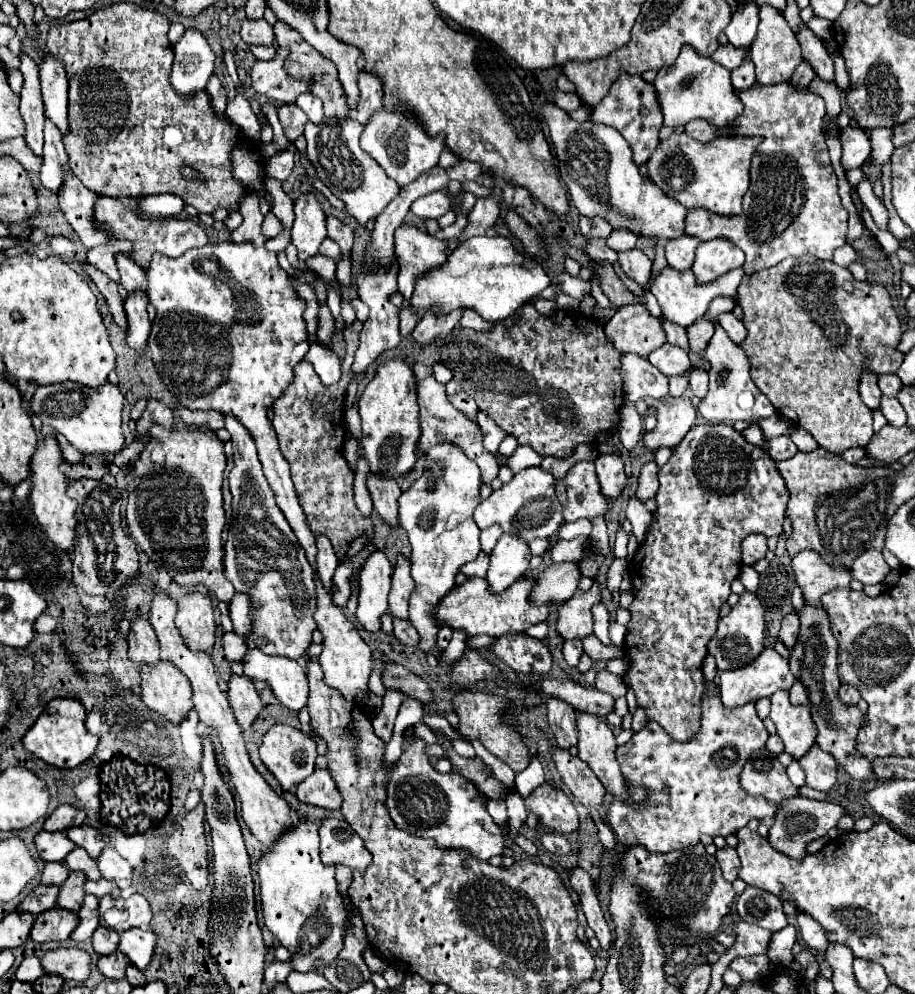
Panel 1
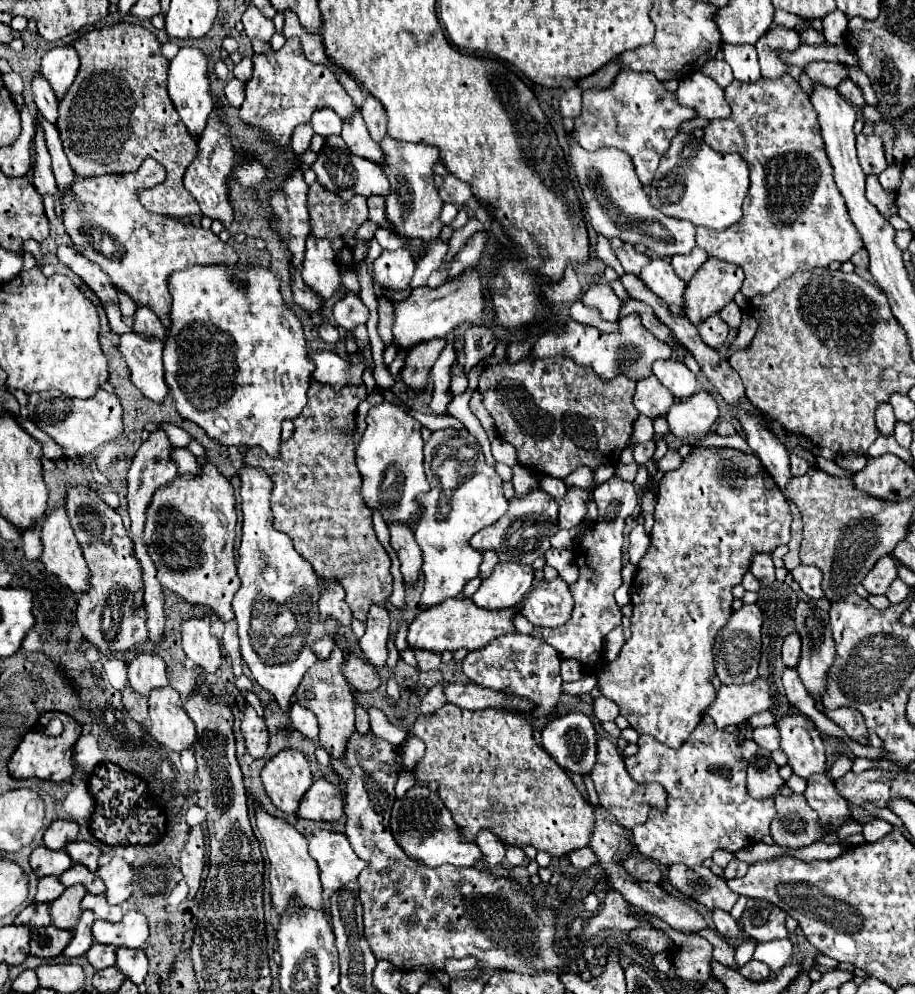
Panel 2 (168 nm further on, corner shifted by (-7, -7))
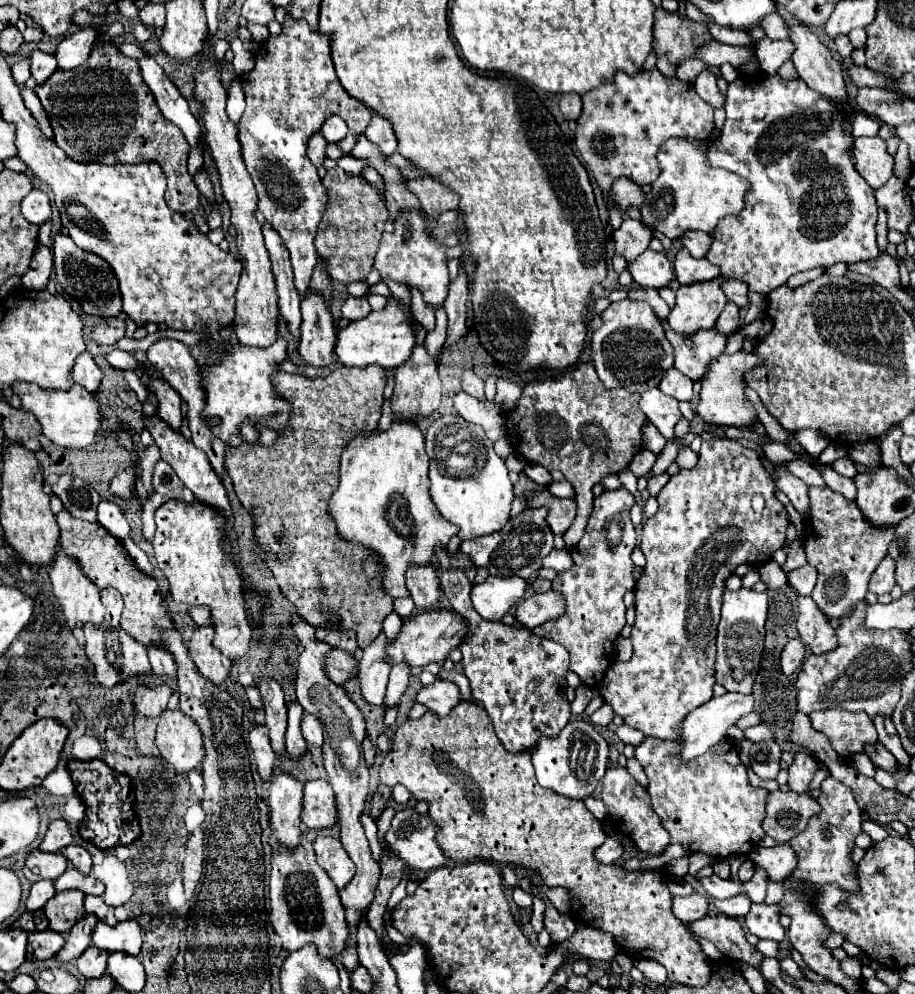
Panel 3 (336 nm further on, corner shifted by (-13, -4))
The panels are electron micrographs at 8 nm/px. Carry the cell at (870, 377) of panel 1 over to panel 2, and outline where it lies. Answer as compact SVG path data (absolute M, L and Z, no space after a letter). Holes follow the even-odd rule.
M883 404L877 408L877 428L883 436L891 436L893 434L893 428L895 428L895 414L891 410L889 404Z

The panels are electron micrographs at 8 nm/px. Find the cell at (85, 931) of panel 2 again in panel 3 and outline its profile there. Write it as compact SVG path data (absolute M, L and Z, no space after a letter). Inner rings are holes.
M87 913L79 923L75 923L75 927L65 937L65 947L55 955L57 961L67 963L81 957L83 951L91 945L91 935L95 931L95 925L97 925L97 917L91 913Z

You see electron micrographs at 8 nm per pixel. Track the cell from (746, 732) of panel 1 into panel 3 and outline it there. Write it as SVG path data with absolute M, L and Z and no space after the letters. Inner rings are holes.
M647 737L639 747L635 747L635 757L647 773L649 779L647 791L651 795L653 809L661 819L661 825L671 835L669 843L683 845L687 855L697 851L707 853L715 859L729 857L729 855L743 855L743 853L751 853L765 837L763 819L765 819L765 805L767 805L769 791L761 787L753 787L749 783L749 767L739 759L737 747L731 745L727 739L713 745L709 751L705 751L705 755L685 761L681 757L679 741L663 741L657 737Z

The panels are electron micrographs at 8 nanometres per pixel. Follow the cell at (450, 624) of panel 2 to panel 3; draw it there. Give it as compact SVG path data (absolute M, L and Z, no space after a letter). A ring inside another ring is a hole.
M429 609L403 623L399 637L387 645L387 659L391 663L407 661L411 667L425 667L429 663L443 663L453 649L459 649L467 635L467 621L451 609Z

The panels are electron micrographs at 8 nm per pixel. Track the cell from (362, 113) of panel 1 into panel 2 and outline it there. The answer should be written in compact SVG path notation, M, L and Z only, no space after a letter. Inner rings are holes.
M367 94L365 102L361 104L361 116L363 116L365 124L367 124L367 130L369 130L371 138L379 144L387 136L387 116L385 116L385 108L371 94Z

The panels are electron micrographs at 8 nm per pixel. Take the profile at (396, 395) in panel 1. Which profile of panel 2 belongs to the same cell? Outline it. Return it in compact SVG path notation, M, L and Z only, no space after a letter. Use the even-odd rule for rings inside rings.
M391 402L369 408L367 428L355 448L355 464L361 474L359 494L363 504L367 504L369 510L377 510L387 524L403 522L411 526L421 518L423 508L417 498L429 490L429 482L423 470L421 424L409 416L405 408L405 404L395 406Z

